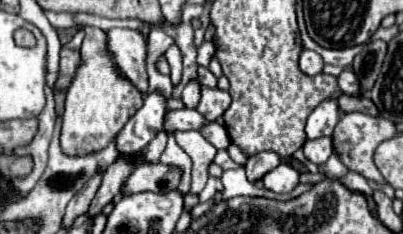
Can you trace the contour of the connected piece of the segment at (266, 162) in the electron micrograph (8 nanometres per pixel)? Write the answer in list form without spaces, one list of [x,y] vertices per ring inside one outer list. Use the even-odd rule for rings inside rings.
[[[267,150],[267,152],[257,152],[257,154],[253,154],[253,156],[247,160],[247,164],[245,164],[247,178],[249,178],[251,182],[255,182],[255,180],[263,178],[265,172],[273,170],[273,168],[279,166],[279,164],[281,164],[281,156],[279,156],[277,152],[271,152],[271,150]]]

